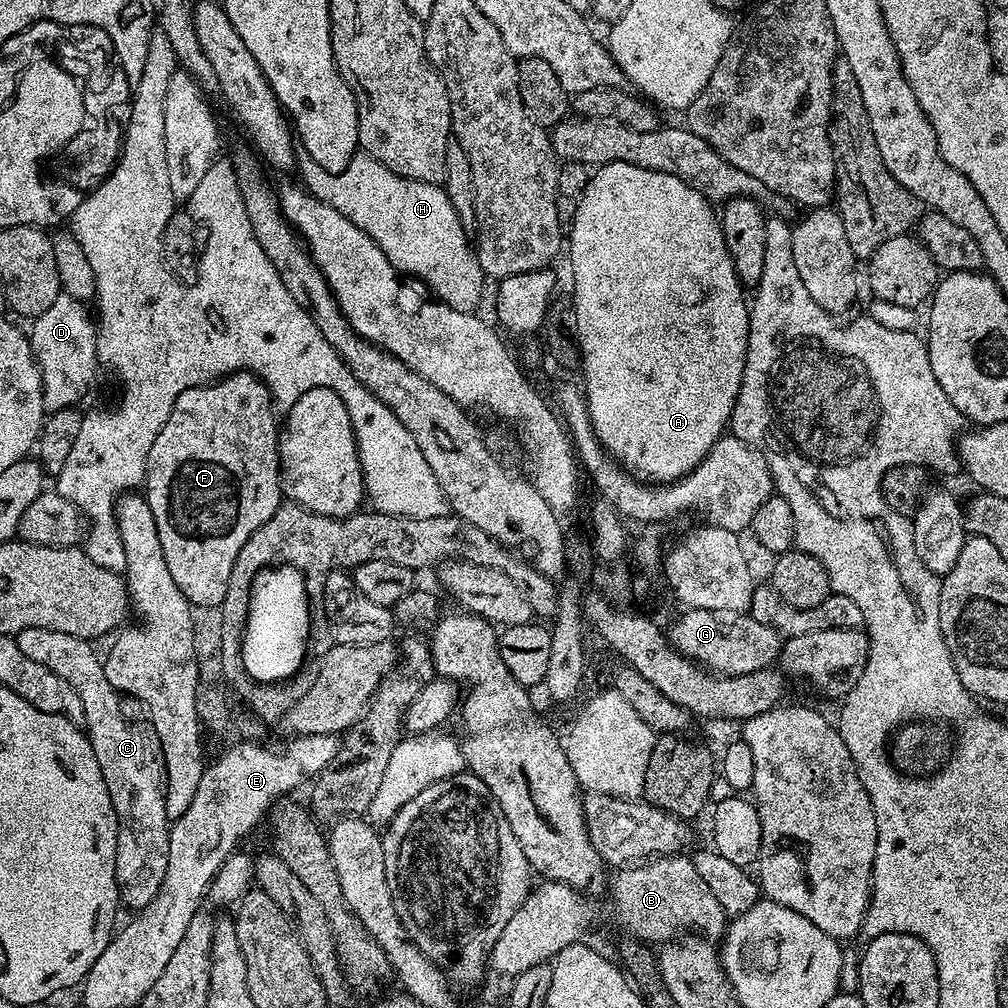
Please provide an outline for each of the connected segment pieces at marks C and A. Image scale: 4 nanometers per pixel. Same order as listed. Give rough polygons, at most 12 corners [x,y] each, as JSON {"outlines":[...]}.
{"outlines":[[[16,633],[66,678],[118,818],[116,889],[146,907],[170,862],[166,758],[91,643]],[[601,164],[566,256],[594,434],[672,484],[749,301],[682,178]]]}

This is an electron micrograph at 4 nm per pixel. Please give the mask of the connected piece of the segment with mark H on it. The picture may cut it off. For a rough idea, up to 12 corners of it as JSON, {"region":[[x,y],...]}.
{"region":[[363,150],[341,172],[298,160],[397,273],[476,312],[486,277],[441,185]]}

